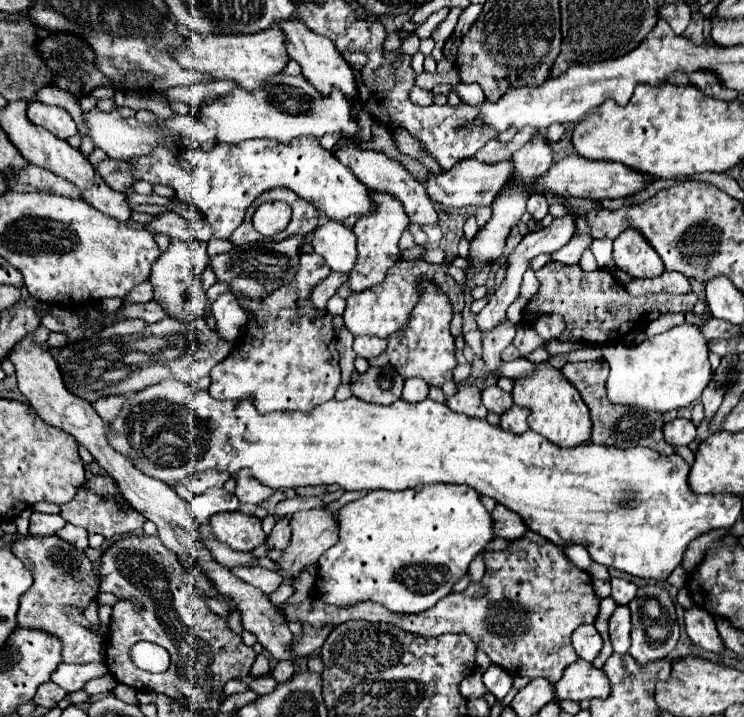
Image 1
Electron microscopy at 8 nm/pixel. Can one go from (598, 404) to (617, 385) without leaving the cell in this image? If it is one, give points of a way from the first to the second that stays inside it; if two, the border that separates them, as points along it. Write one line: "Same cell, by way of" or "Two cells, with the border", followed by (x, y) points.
Two cells, with the border (605, 382), (607, 398), (613, 404), (622, 404), (626, 407), (640, 408), (642, 409), (642, 411), (653, 411), (658, 413), (658, 415), (663, 415)

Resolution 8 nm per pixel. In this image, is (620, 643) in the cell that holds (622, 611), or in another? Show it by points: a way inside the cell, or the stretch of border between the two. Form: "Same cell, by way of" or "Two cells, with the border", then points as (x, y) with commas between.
Same cell, by way of (623, 628)

